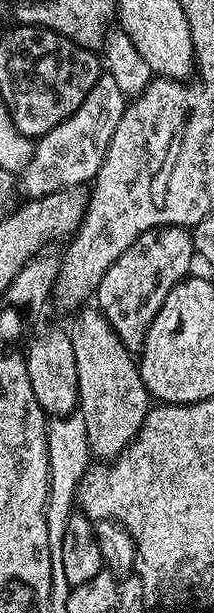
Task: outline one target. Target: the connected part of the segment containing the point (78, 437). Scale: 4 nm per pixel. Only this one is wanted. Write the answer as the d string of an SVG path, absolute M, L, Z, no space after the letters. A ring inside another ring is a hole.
M78 415L56 416L47 427L47 446L49 447L49 487L45 528L49 531L49 555L55 553L55 565L63 565L61 547L65 540L69 515L76 512L79 484L93 461L91 448L87 442L85 419Z

